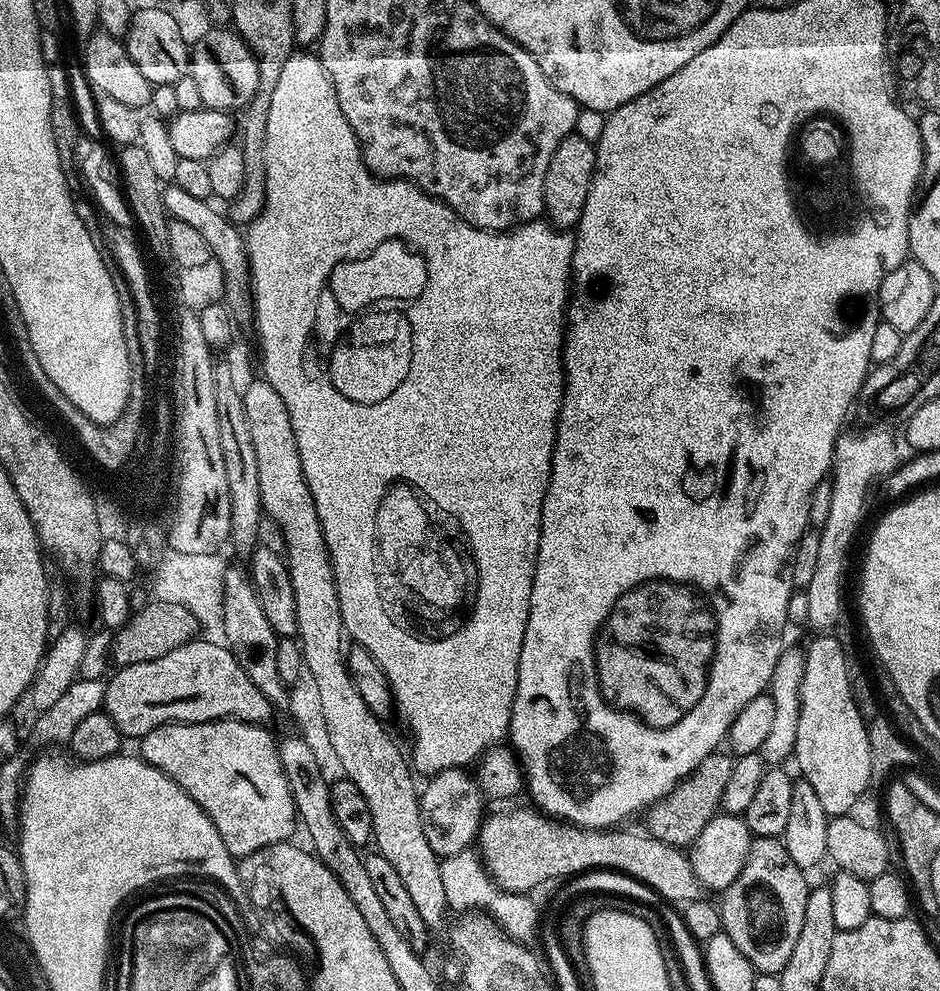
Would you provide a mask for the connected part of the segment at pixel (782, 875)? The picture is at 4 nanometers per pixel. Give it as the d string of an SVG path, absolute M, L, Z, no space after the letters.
M757 836L753 839L742 874L724 889L719 901L720 927L746 954L757 973L779 974L790 962L790 953L798 943L798 933L802 931L802 917L806 914L806 898L810 883L805 869L799 868L790 858L780 838Z

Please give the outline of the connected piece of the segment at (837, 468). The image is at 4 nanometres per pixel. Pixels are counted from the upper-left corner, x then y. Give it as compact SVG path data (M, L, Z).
M864 428L861 432L841 431L836 439L836 455L830 469L832 497L830 514L819 529L818 563L814 565L814 578L807 588L810 602L808 624L816 630L832 630L840 616L840 603L844 600L844 567L848 564L848 547L860 528L864 516L864 499L872 480L883 481L902 463L901 441L891 436L884 428Z

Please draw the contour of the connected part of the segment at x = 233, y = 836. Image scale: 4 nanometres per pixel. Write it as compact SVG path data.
M211 720L201 724L163 724L140 737L139 755L143 760L178 782L178 786L182 786L182 790L202 806L210 822L218 826L218 834L222 834L226 850L237 858L254 854L254 850L262 850L271 844L285 843L291 837L288 835L298 828L296 803L282 770L278 740L268 730L259 724L247 724L244 720Z

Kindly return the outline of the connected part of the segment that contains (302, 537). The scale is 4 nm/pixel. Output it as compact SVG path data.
M263 378L245 385L243 402L258 462L262 508L265 515L271 517L282 530L287 546L284 556L288 562L297 607L296 638L302 649L303 665L312 671L317 681L331 745L343 763L347 779L352 780L358 790L362 790L366 803L370 805L375 851L380 852L382 858L387 858L394 870L398 870L410 898L414 898L414 907L418 909L422 922L429 930L436 930L450 916L446 886L442 886L442 860L434 854L434 850L430 850L430 842L426 842L426 834L422 831L417 777L410 767L405 749L403 752L396 745L395 738L383 725L385 723L362 700L349 676L342 646L342 638L346 633L332 560L325 546L317 507L302 470L289 410L278 390Z

